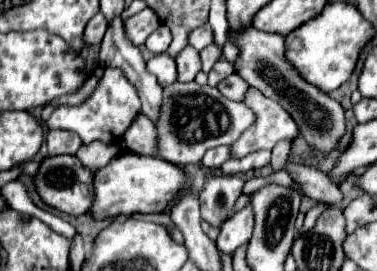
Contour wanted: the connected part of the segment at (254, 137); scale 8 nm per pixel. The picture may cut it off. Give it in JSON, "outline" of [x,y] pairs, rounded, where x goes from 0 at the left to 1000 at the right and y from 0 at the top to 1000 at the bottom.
{"outline":[[[660,325],[650,384],[676,406],[676,458],[645,487],[645,502],[613,539],[618,583],[645,583],[682,554],[724,554],[740,517],[782,517],[788,458],[751,406],[745,384],[729,384],[719,362],[703,362],[687,332]]]}

